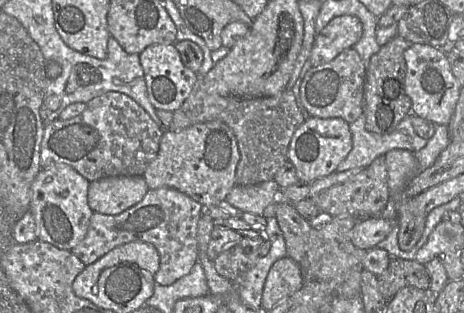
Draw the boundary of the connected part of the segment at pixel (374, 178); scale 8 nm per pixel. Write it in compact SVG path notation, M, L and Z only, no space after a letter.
M381 155L362 169L360 173L350 177L343 183L334 185L314 195L312 201L325 215L352 215L357 218L381 217L389 200L388 171L385 155Z

